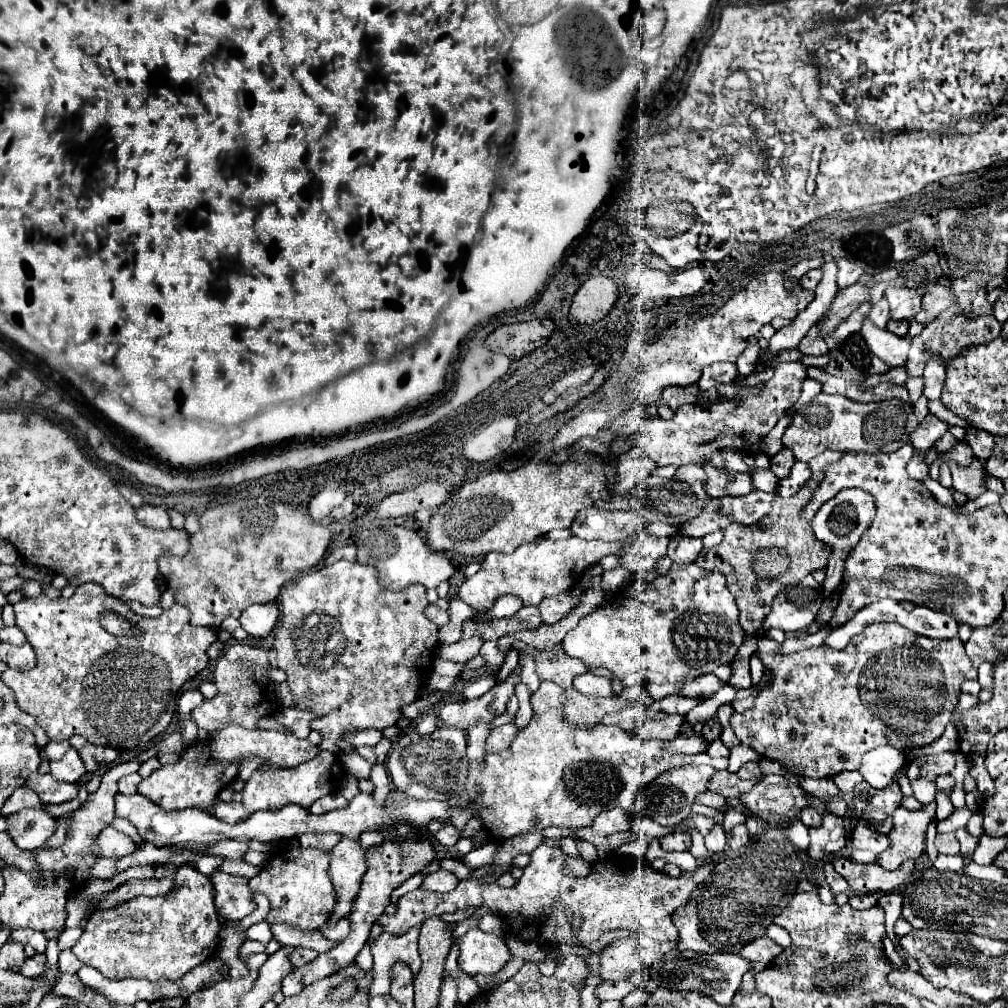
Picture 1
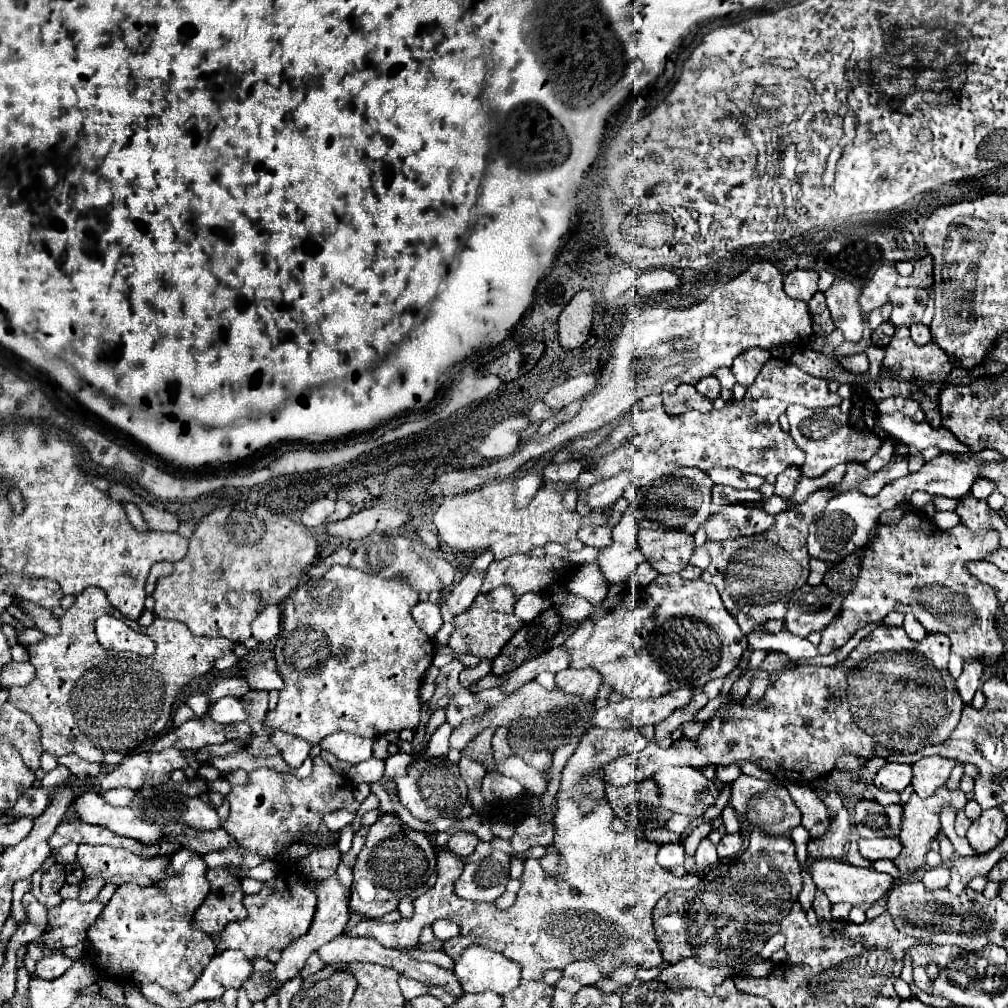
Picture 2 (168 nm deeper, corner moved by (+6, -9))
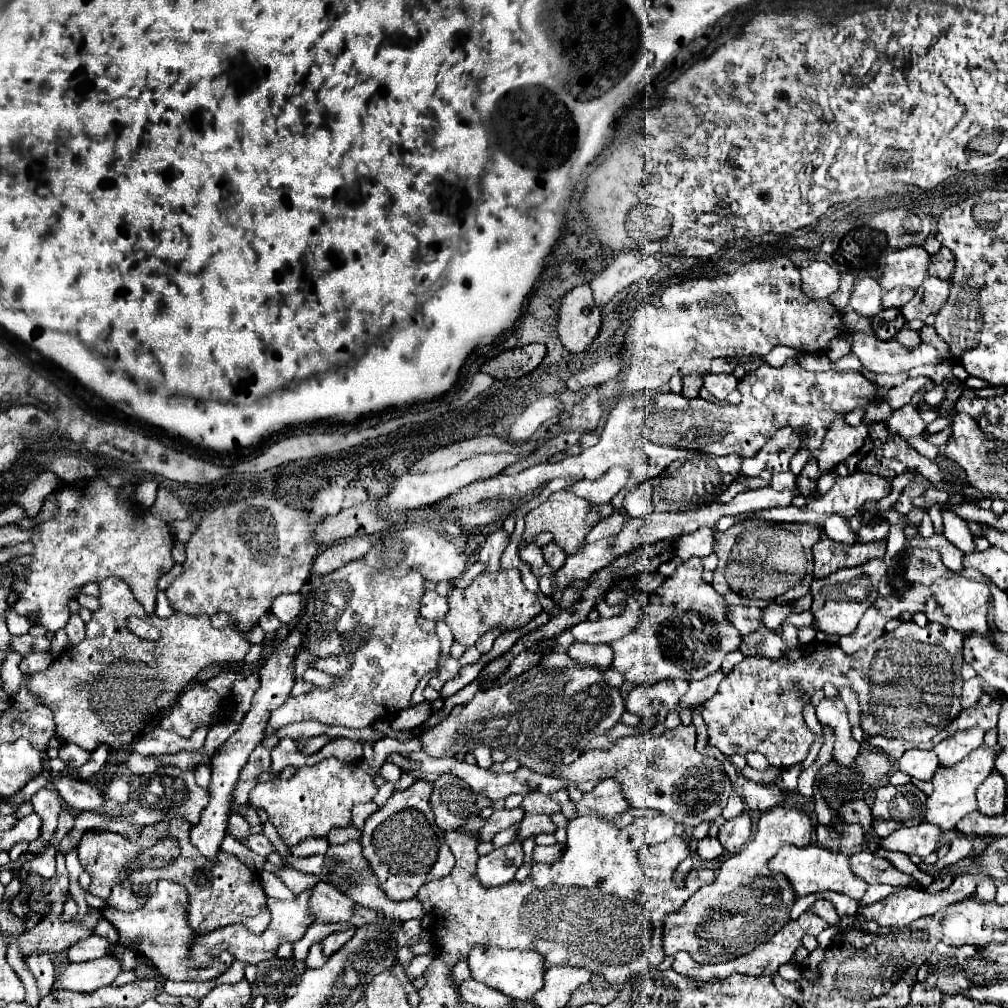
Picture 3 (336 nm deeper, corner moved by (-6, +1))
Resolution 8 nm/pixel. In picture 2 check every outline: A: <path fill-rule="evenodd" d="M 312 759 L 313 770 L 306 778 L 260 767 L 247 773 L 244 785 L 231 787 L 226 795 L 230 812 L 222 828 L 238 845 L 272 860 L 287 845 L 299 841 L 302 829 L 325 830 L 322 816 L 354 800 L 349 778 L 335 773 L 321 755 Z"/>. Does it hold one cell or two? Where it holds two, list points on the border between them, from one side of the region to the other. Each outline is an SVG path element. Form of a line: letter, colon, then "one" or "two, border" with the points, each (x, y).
A: one

